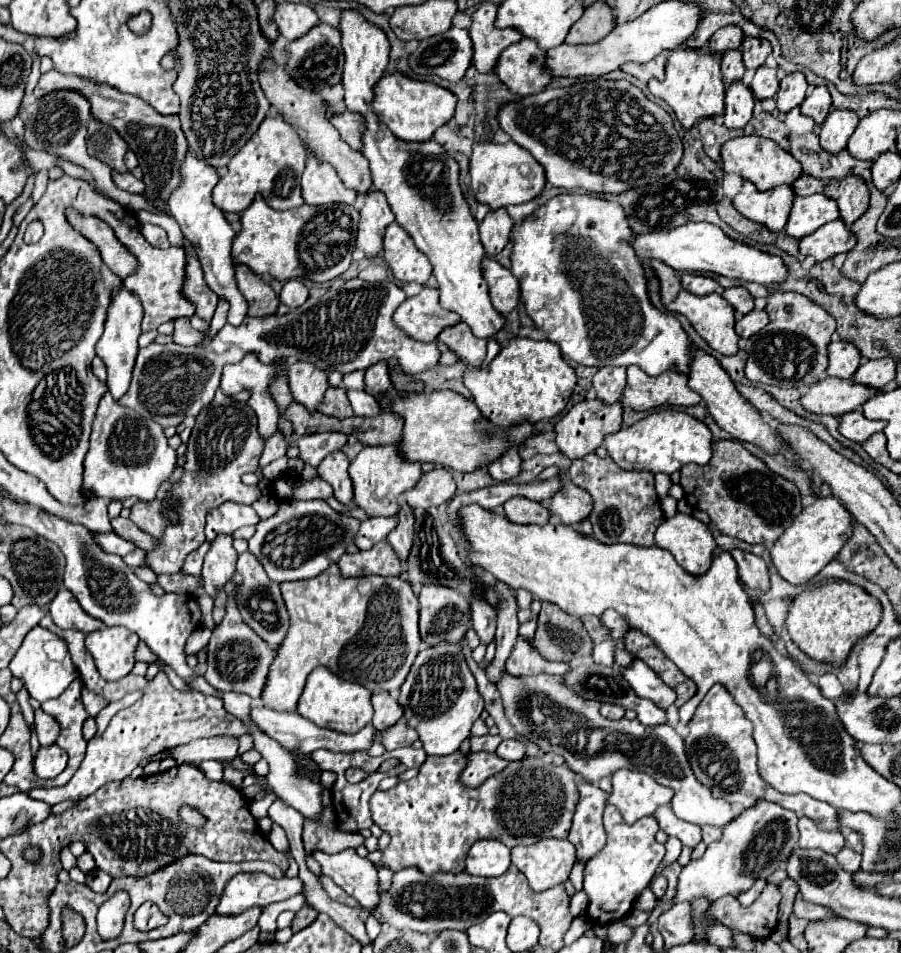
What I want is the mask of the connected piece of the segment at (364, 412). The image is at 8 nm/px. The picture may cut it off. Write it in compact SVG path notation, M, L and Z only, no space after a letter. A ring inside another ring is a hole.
M348 390L348 398L350 398L350 404L354 408L354 414L356 416L366 416L366 418L374 418L374 416L380 416L382 410L380 410L380 404L376 402L374 396L366 394L366 392L356 392L356 390Z

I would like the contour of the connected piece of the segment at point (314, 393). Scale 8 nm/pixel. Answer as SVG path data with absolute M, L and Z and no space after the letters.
M294 362L288 366L288 384L296 402L308 408L308 412L318 412L328 390L328 376L308 362Z

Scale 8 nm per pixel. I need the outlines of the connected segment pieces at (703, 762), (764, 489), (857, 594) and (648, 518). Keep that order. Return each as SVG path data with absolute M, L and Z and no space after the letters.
M720 684L712 686L704 700L698 704L694 718L688 724L690 732L684 740L686 744L686 756L690 760L692 772L700 784L712 790L714 798L724 798L730 804L742 804L744 808L752 806L758 798L776 802L788 810L794 810L798 816L806 816L814 820L814 824L820 830L838 830L840 828L840 816L836 808L830 804L824 804L820 800L814 800L812 796L796 794L788 796L782 792L776 792L770 788L770 784L764 782L758 770L758 756L756 756L756 744L752 738L752 724L746 720L744 712L738 708L738 704L728 696L728 690Z
M718 440L712 452L714 456L706 466L686 464L680 470L680 486L686 492L686 502L692 508L708 512L712 524L722 534L744 542L776 542L802 510L802 496L796 484L774 474L738 440Z
M834 580L828 584L808 588L800 596L796 596L792 600L786 624L792 640L810 658L842 666L856 640L872 632L872 628L876 628L876 624L880 622L880 616L882 616L882 606L872 594L868 594L858 584L846 580Z
M588 454L580 460L574 460L570 470L570 480L576 486L586 488L594 498L594 508L590 512L590 522L594 526L592 536L602 544L614 542L632 542L638 546L652 546L652 536L656 524L664 520L664 512L660 508L660 498L654 488L654 476L650 472L634 472L622 470L610 456L600 458L596 454Z

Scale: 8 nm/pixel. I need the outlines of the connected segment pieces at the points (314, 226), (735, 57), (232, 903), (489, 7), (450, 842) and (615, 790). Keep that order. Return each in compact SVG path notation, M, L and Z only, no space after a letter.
M256 194L254 202L240 214L242 232L234 238L232 260L250 266L256 274L270 274L284 282L290 278L328 282L352 264L358 216L360 212L348 204L302 204L290 210L274 210Z
M726 50L722 56L722 74L726 80L726 86L730 82L736 82L744 76L744 62L742 62L742 52L740 50Z
M236 874L216 908L216 914L240 914L252 906L266 906L270 902L288 900L304 894L302 880L296 878L272 878L268 874Z
M482 4L474 16L472 16L472 26L470 26L470 36L474 42L474 58L472 64L480 72L494 72L500 54L520 42L524 34L516 28L496 28L496 14L498 6L496 4Z
M454 752L450 756L428 756L426 762L420 766L420 772L416 778L408 782L400 782L398 786L382 792L372 794L372 818L374 822L390 832L392 840L388 848L384 850L382 862L384 866L390 866L394 872L406 866L416 866L424 870L424 874L436 874L438 870L446 872L462 872L465 870L465 859L470 846L476 840L482 838L496 838L502 840L508 848L520 846L520 844L534 844L540 838L566 838L568 828L574 816L578 792L576 792L576 774L568 766L554 766L542 758L526 758L522 760L522 766L508 766L500 776L488 778L480 788L464 788L458 782L458 772L464 768L464 756L460 752Z
M618 770L612 776L612 794L608 802L620 810L626 824L634 824L656 812L660 806L670 804L672 796L672 788L658 784L644 772Z

